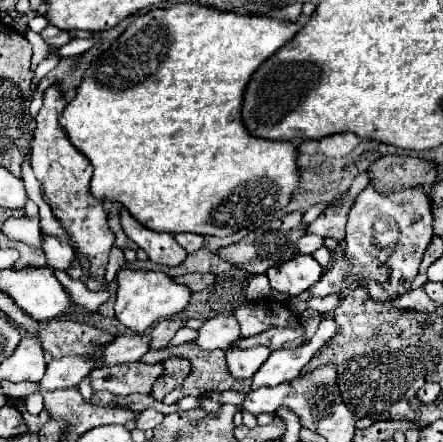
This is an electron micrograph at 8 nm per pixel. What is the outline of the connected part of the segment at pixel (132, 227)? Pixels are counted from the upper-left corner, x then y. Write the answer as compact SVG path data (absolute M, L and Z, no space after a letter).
M121 209L121 227L123 227L125 235L133 243L137 243L149 255L149 259L153 263L177 267L187 257L187 251L173 239L173 235L155 233L155 231L143 227L135 219L131 219L131 215L125 209Z

